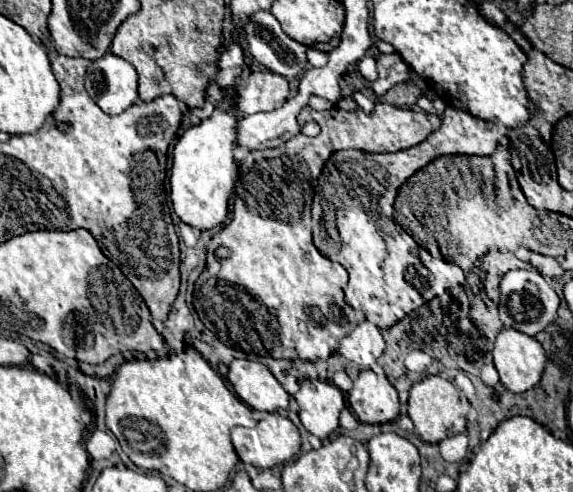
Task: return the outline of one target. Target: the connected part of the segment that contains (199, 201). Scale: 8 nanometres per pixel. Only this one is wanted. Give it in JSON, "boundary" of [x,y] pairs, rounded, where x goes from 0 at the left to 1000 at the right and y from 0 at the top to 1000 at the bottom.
{"boundary":[[[391,93],[387,98],[384,142],[380,142],[380,154],[377,154],[377,171],[363,183],[363,195],[377,211],[377,224],[363,244],[353,244],[342,260],[328,260],[314,276],[311,293],[304,297],[304,333],[300,333],[300,358],[297,358],[297,378],[300,378],[297,402],[300,402],[304,431],[311,435],[311,443],[321,455],[328,455],[335,463],[346,463],[346,467],[380,463],[398,439],[398,402],[401,402],[401,390],[408,382],[408,366],[412,366],[412,354],[415,354],[408,313],[405,313],[408,301],[412,301],[412,248],[415,244],[412,244],[412,232],[401,224],[401,215],[408,207],[401,199],[394,199],[394,191],[398,191],[398,175],[408,175],[412,159],[419,154],[422,126],[426,126],[426,110],[422,110],[419,93]]]}

